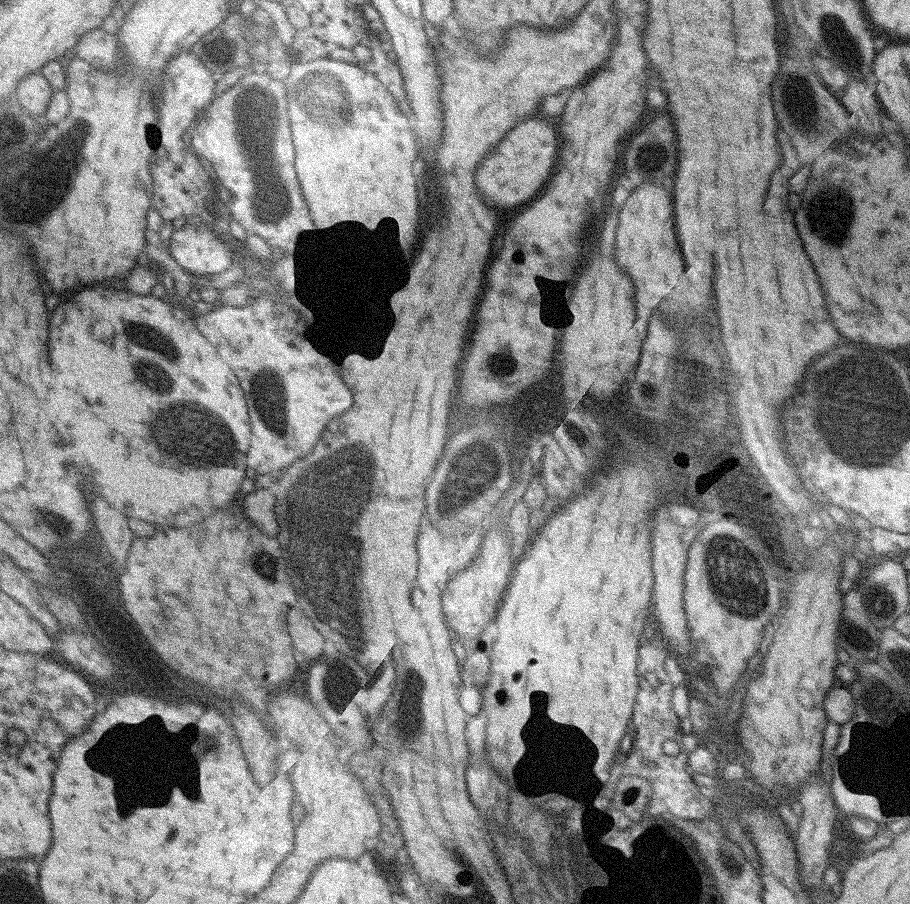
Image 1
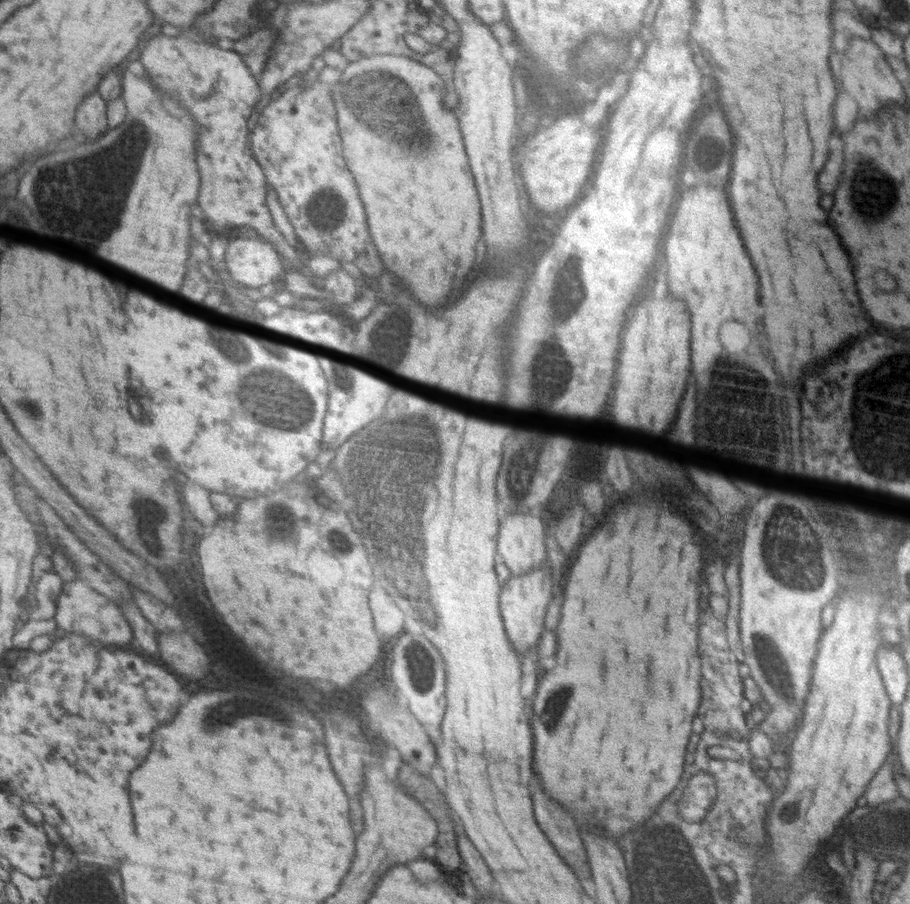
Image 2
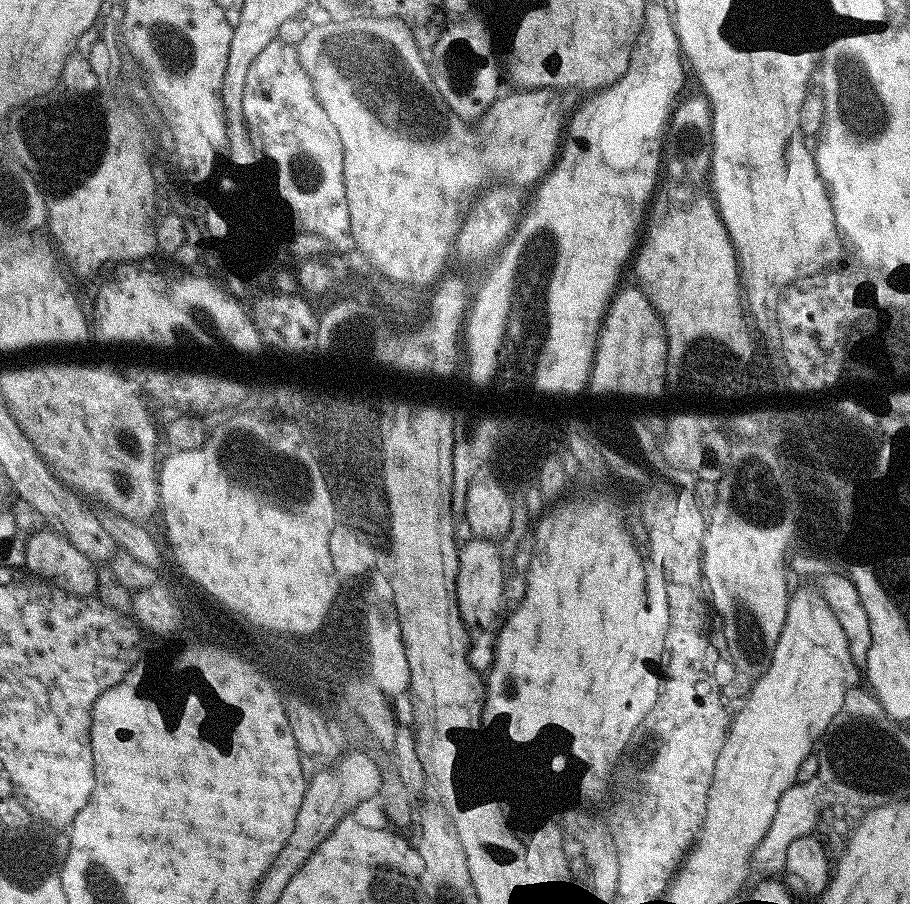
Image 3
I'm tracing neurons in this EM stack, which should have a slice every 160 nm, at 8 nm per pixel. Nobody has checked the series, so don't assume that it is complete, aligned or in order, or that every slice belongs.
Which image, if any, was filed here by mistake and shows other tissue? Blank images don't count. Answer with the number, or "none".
none

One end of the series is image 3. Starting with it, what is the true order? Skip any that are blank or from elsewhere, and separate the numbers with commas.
3, 2, 1

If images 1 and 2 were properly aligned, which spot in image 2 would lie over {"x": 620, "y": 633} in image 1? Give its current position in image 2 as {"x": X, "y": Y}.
{"x": 680, "y": 611}

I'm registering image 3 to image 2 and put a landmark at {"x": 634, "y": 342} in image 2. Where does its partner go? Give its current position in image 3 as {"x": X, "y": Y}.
{"x": 615, "y": 304}

